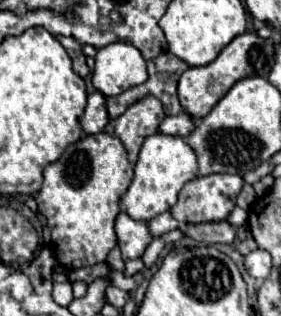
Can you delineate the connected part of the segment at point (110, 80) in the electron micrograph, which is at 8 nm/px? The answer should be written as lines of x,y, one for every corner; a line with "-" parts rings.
116,41
98,51
92,83
102,95
120,95
130,87
142,85
146,79
146,59
134,45

